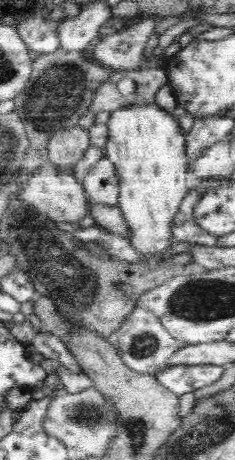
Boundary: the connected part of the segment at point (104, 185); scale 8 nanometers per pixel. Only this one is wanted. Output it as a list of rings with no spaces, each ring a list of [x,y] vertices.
[[[108,159],[98,161],[83,179],[91,205],[114,207],[117,205],[119,179],[116,168]]]

